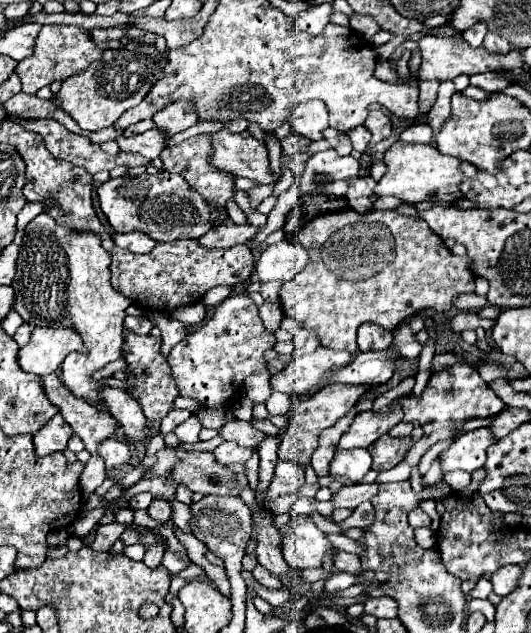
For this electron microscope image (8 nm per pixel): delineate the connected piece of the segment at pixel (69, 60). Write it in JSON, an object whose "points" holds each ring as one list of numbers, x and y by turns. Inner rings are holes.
{"points":[[44,25,36,37,36,51,32,57,22,59,16,67,18,77,22,81,22,91,34,95,40,87,50,85,52,81,62,81,70,75,76,75,80,71,84,71,92,61,96,61,96,57,102,55,102,51,106,47,116,49,118,45,122,45,122,41,106,41,106,43,94,43,88,37,88,31,80,29,80,27,72,27,72,25]]}

